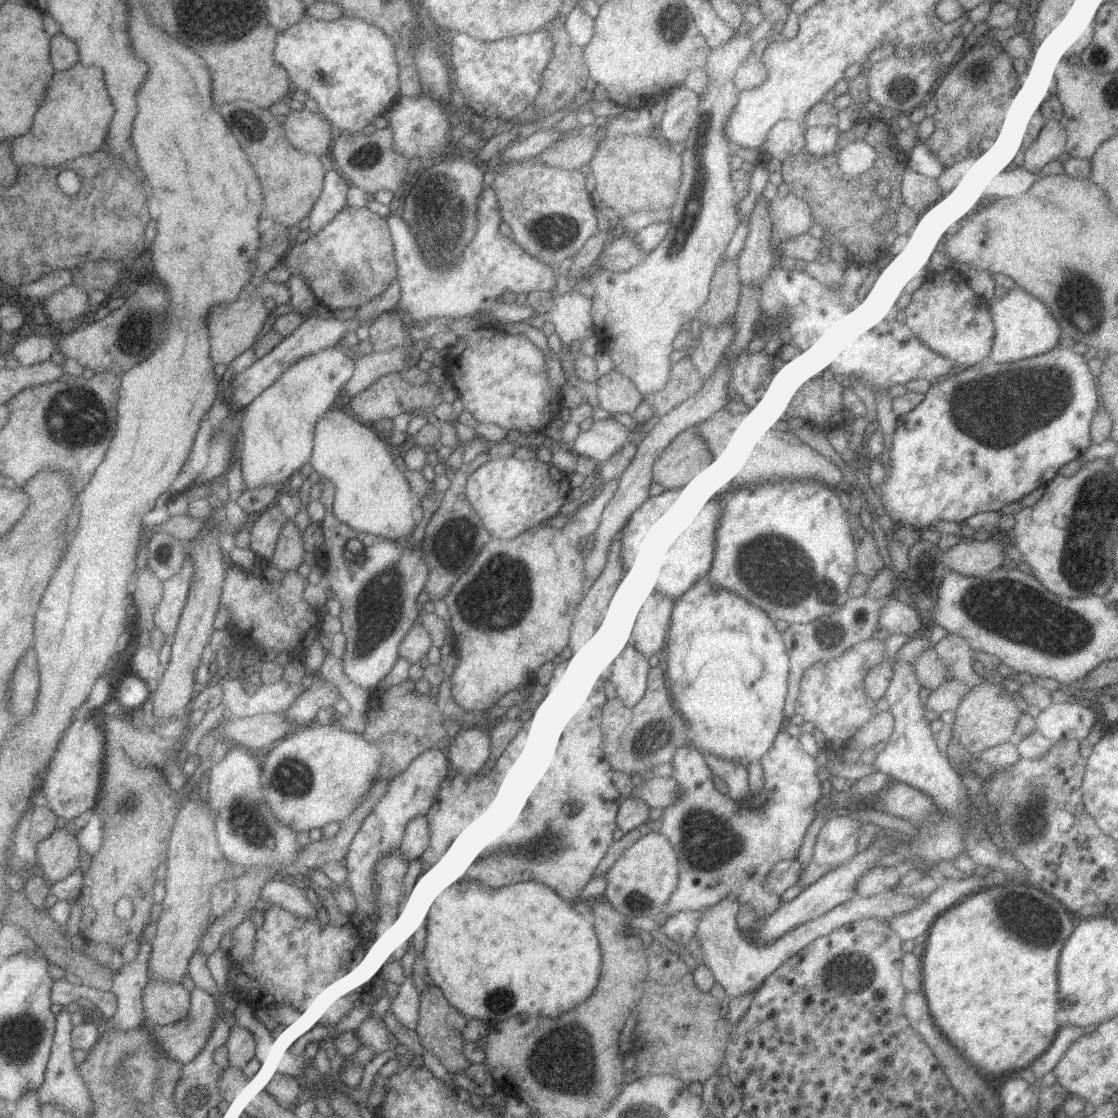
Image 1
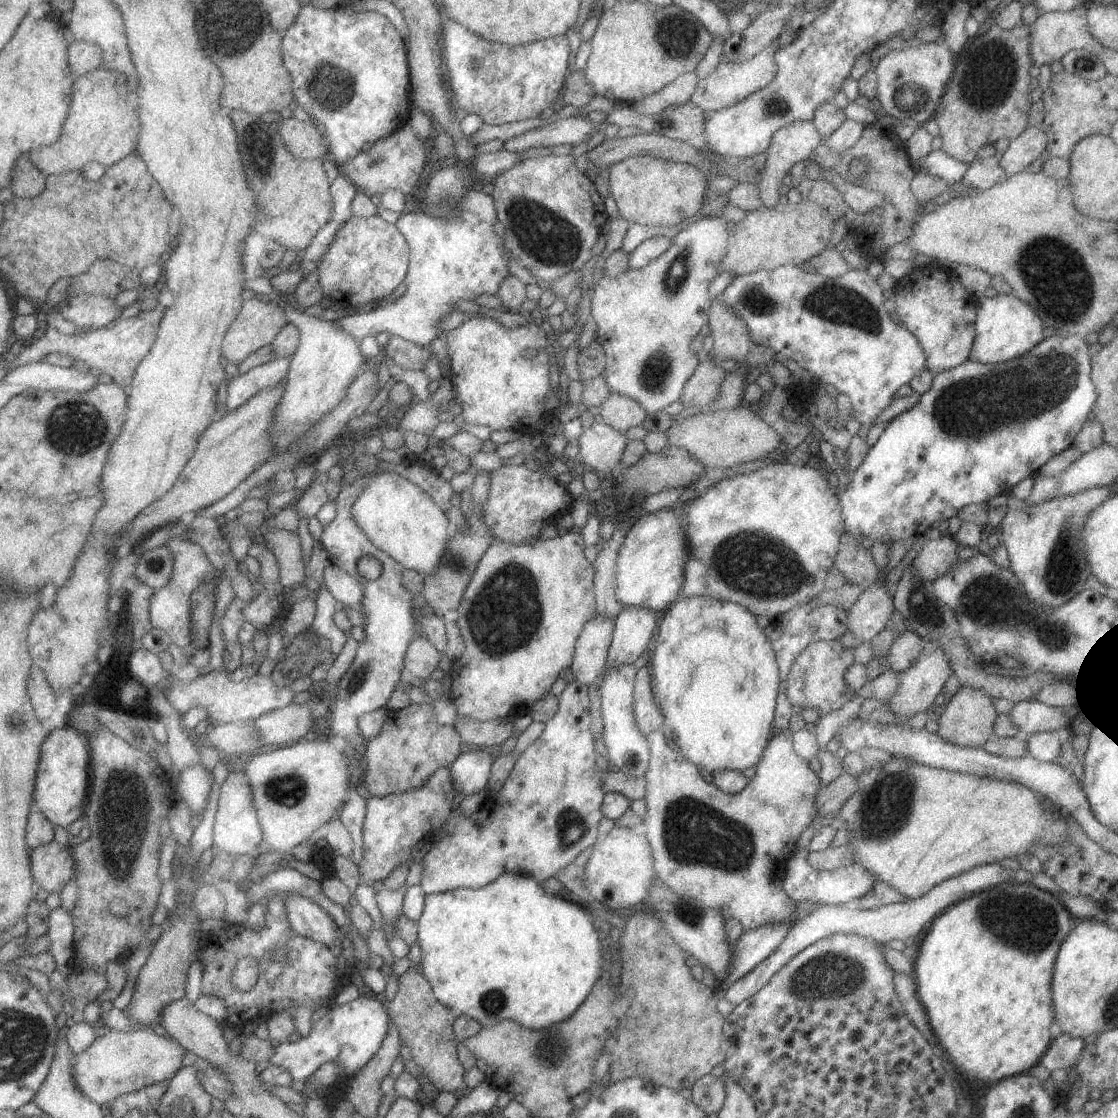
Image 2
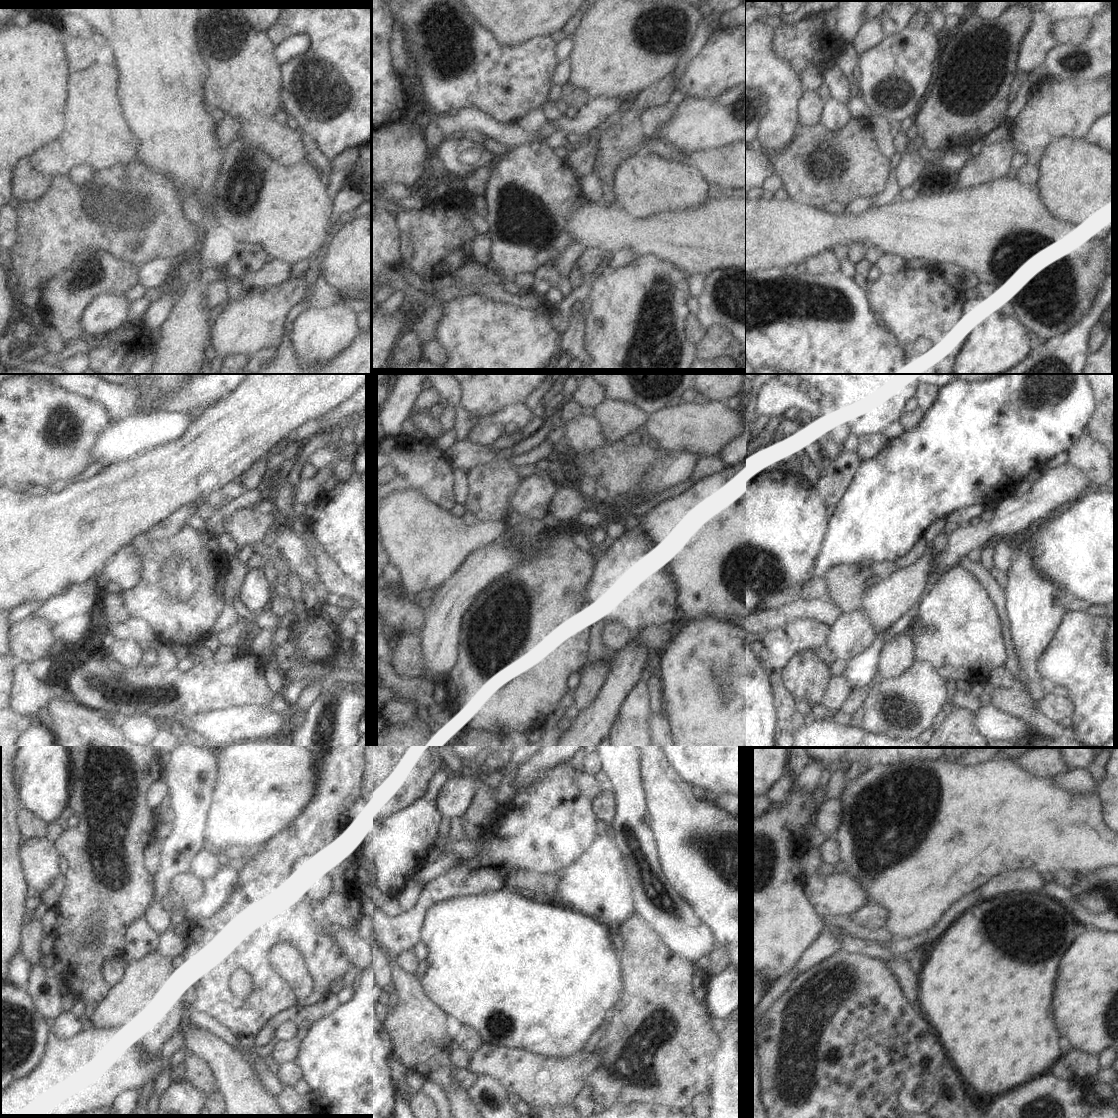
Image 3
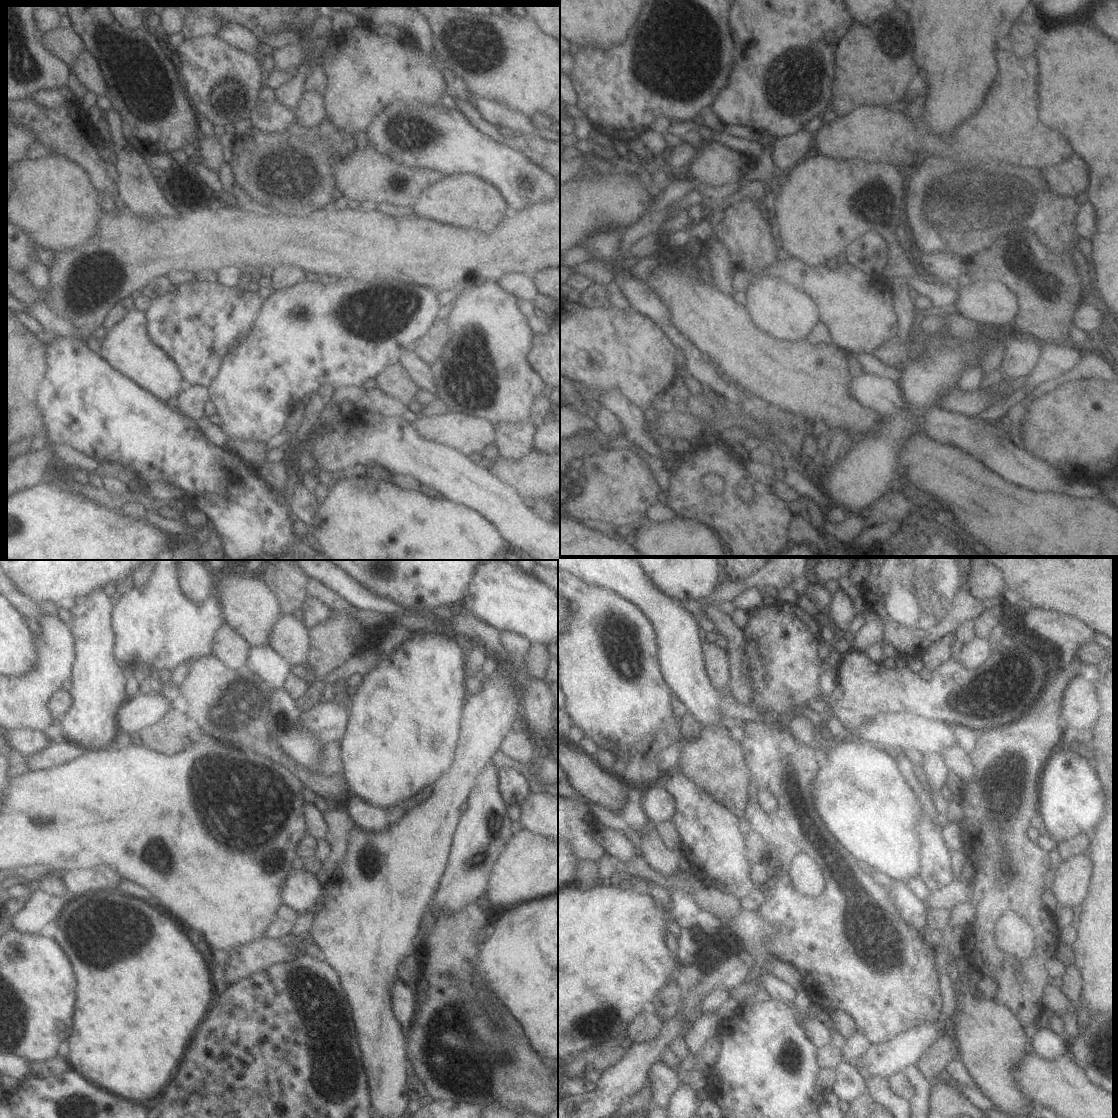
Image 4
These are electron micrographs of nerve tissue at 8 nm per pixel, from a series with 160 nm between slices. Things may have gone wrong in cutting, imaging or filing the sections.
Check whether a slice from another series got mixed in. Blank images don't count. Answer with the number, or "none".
none

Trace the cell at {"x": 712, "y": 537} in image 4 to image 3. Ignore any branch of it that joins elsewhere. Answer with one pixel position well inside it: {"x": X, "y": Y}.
{"x": 426, "y": 543}

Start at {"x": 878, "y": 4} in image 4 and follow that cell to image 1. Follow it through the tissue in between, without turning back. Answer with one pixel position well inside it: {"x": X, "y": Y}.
{"x": 284, "y": 8}

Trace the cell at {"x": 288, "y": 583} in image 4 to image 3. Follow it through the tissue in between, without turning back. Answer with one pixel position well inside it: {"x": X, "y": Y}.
{"x": 846, "y": 586}

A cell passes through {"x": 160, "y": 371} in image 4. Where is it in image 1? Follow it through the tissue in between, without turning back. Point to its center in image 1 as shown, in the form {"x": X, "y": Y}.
{"x": 1025, "y": 328}

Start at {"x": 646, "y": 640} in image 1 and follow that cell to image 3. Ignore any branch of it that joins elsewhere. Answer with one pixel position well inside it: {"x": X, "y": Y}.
{"x": 592, "y": 725}

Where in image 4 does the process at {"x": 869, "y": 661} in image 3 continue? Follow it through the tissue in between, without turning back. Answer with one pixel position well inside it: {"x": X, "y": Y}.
{"x": 273, "y": 669}

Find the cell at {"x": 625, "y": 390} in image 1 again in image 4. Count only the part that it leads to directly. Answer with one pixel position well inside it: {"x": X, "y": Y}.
{"x": 516, "y": 440}

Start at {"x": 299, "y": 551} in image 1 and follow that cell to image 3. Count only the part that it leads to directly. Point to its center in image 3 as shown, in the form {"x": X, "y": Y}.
{"x": 246, "y": 526}

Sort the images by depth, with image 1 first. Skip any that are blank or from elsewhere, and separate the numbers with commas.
1, 2, 3, 4

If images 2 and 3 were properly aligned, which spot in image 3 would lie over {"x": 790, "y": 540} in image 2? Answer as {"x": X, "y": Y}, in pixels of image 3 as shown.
{"x": 791, "y": 549}

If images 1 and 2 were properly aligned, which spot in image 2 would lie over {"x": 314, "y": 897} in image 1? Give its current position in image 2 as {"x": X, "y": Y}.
{"x": 321, "y": 902}

